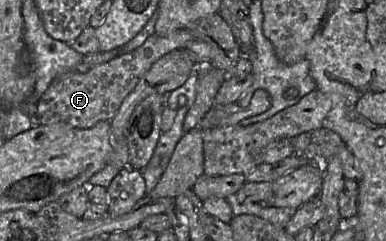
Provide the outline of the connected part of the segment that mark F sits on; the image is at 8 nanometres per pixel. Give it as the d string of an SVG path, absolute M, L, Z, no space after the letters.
M189 29L176 30L166 36L154 34L142 46L121 53L112 60L94 66L86 73L68 71L55 78L37 103L33 126L65 123L72 127L88 129L99 121L110 121L117 114L124 99L135 88L139 80L161 57L177 49L183 49L195 40Z

